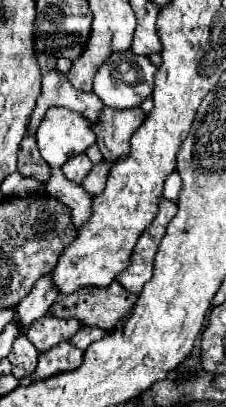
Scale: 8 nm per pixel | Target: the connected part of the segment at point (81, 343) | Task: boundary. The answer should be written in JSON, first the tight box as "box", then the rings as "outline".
{"box":[71,327,109,351],"outline":[[[81,327],[81,329],[71,337],[71,343],[73,343],[77,349],[85,351],[93,341],[97,341],[99,337],[105,337],[107,333],[109,333],[109,331],[97,329],[97,327]]]}

